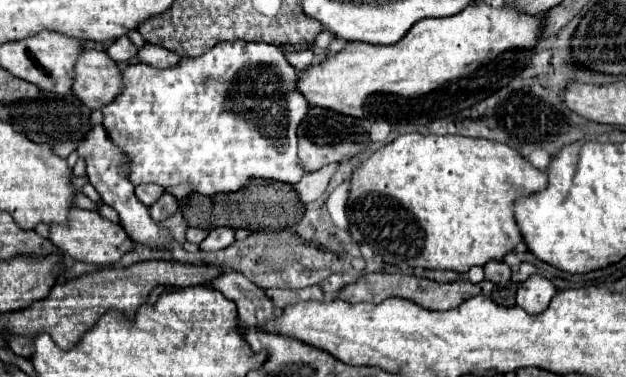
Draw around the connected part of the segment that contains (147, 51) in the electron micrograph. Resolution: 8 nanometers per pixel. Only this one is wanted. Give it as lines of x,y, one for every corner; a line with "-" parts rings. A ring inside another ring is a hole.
145,45
143,49
139,49
137,57
153,67
159,67
159,69
167,69
167,67
173,67
177,65
177,61
181,61
181,57
173,51
167,51
159,45

